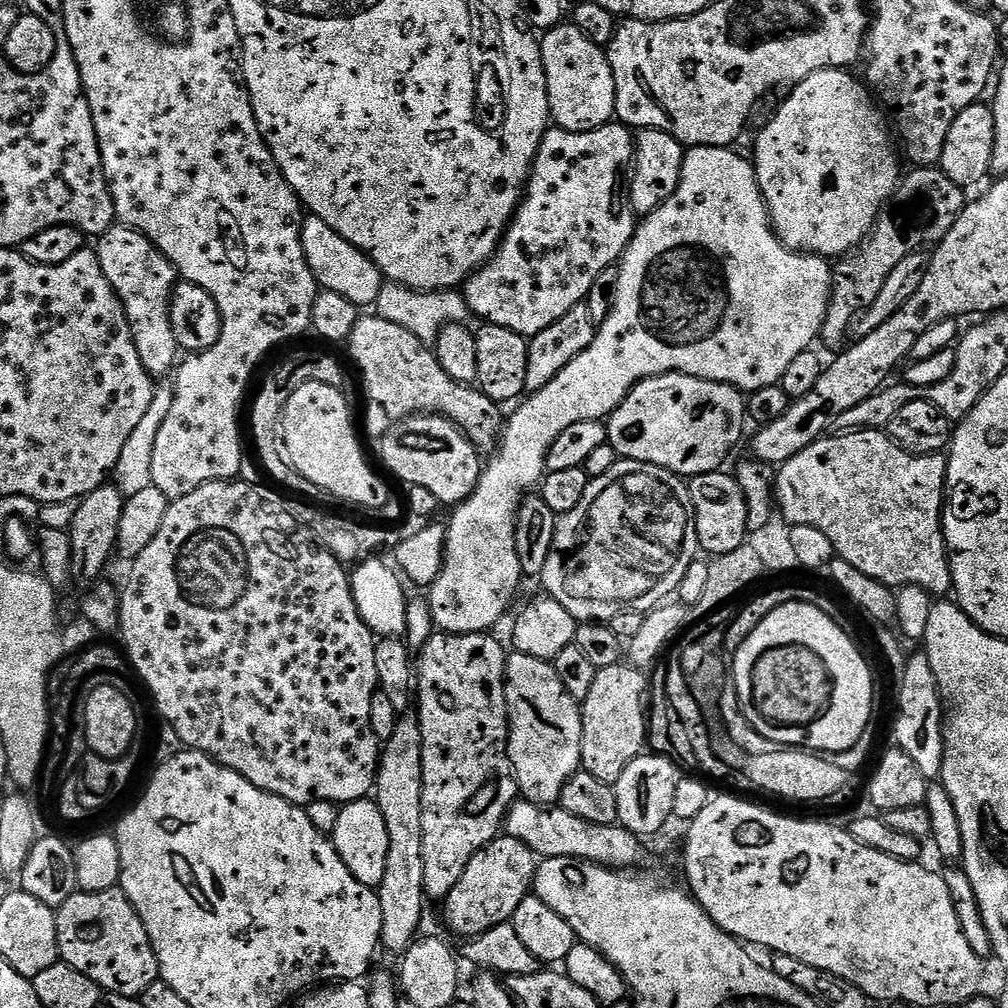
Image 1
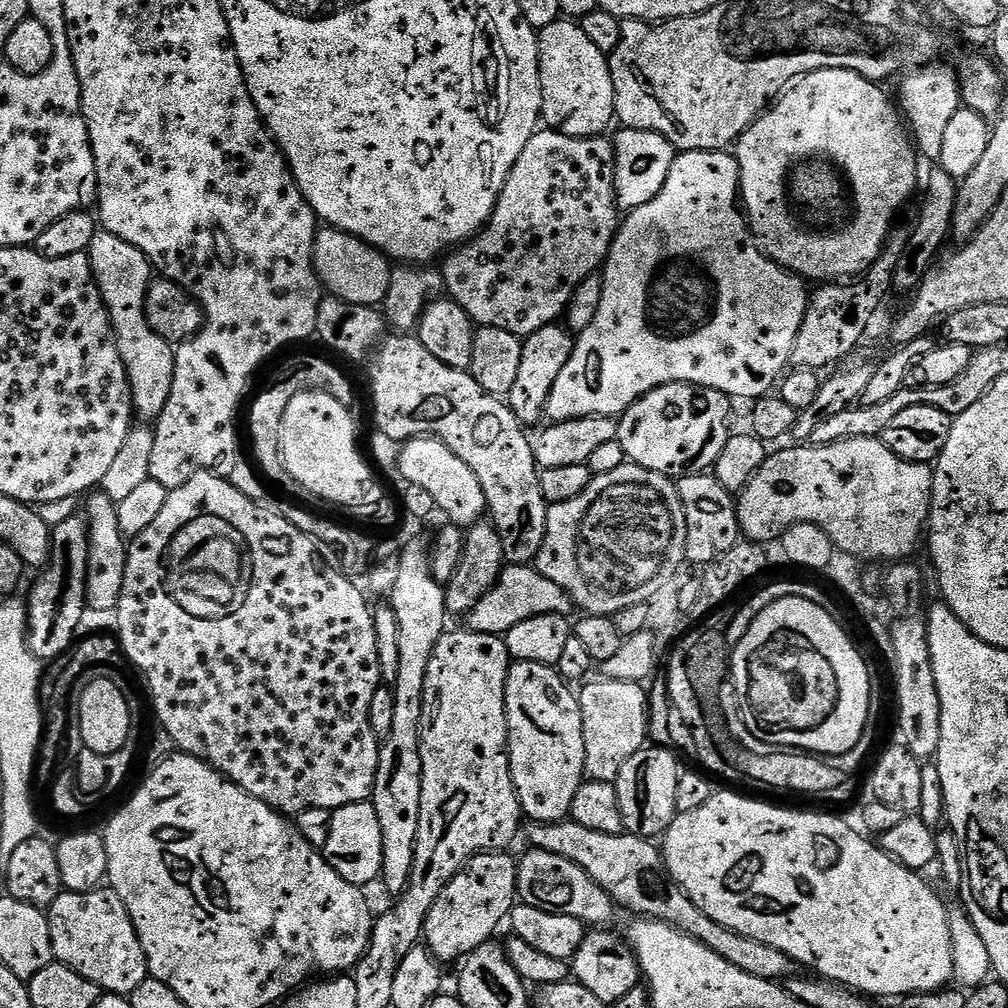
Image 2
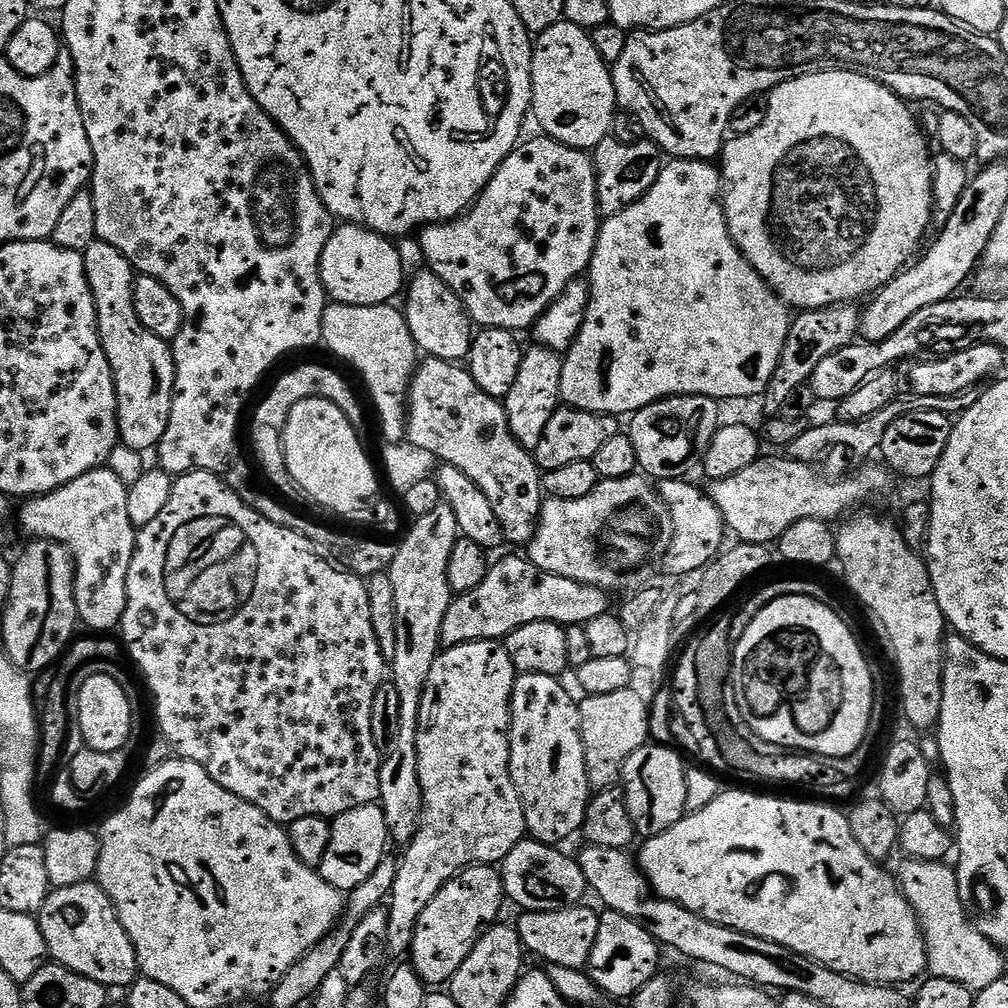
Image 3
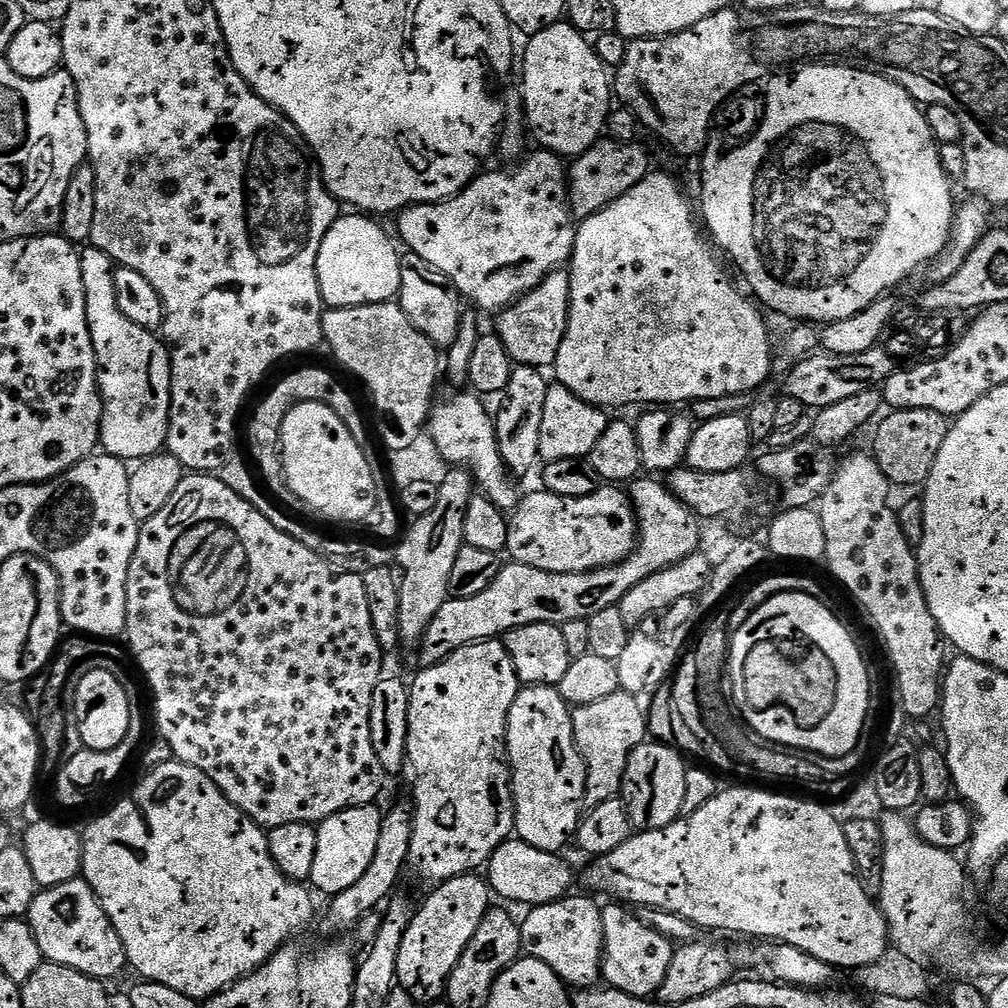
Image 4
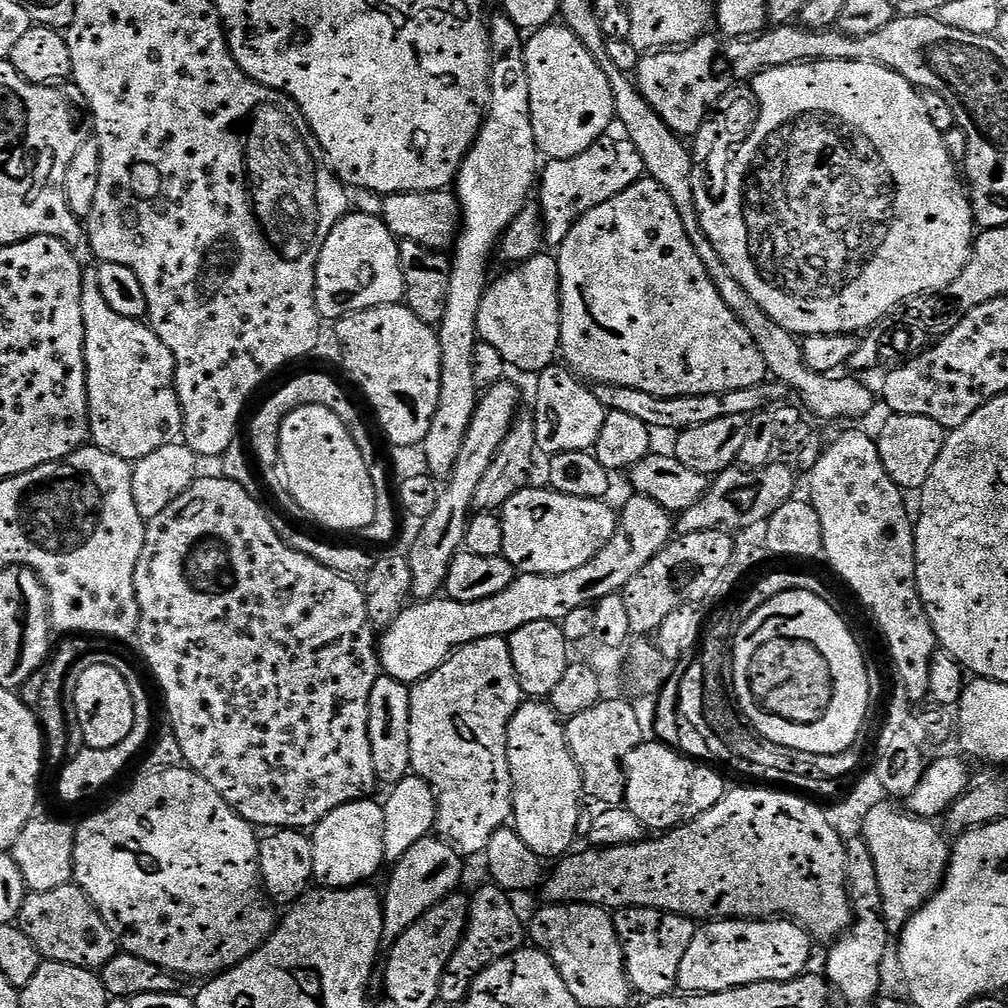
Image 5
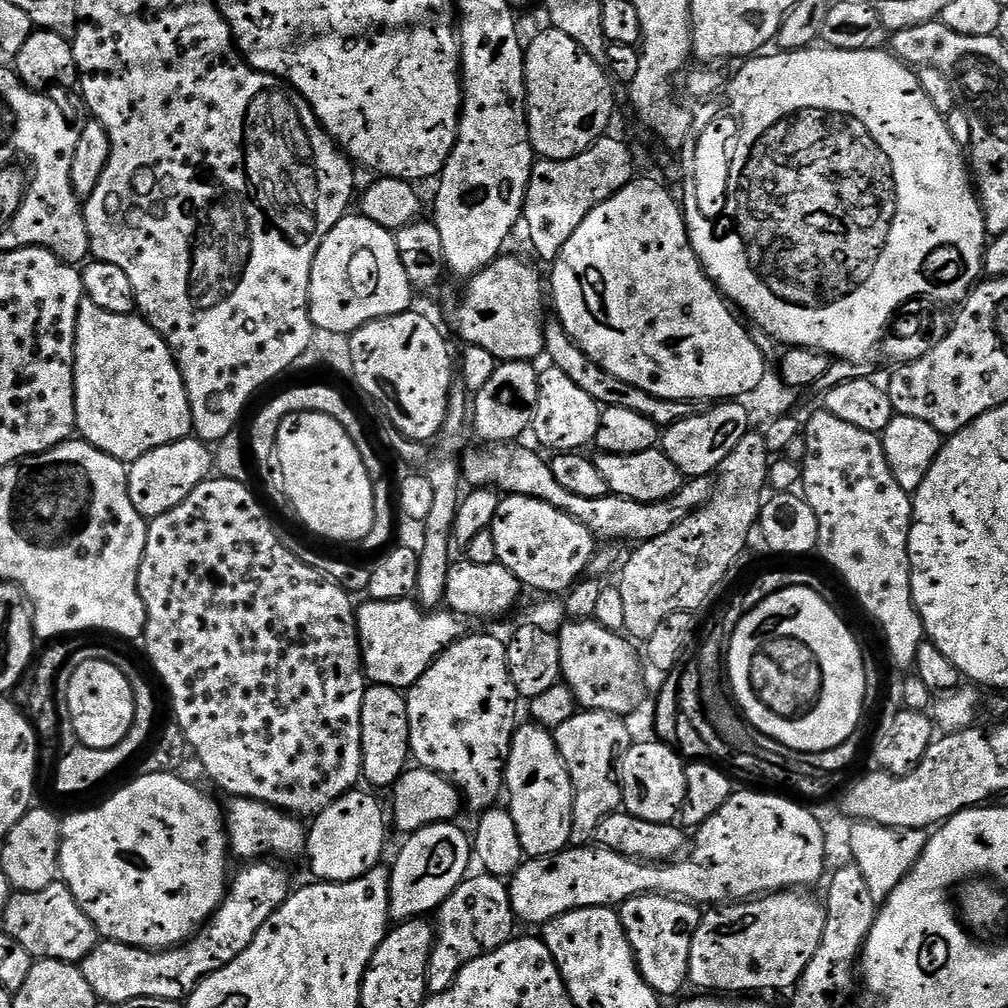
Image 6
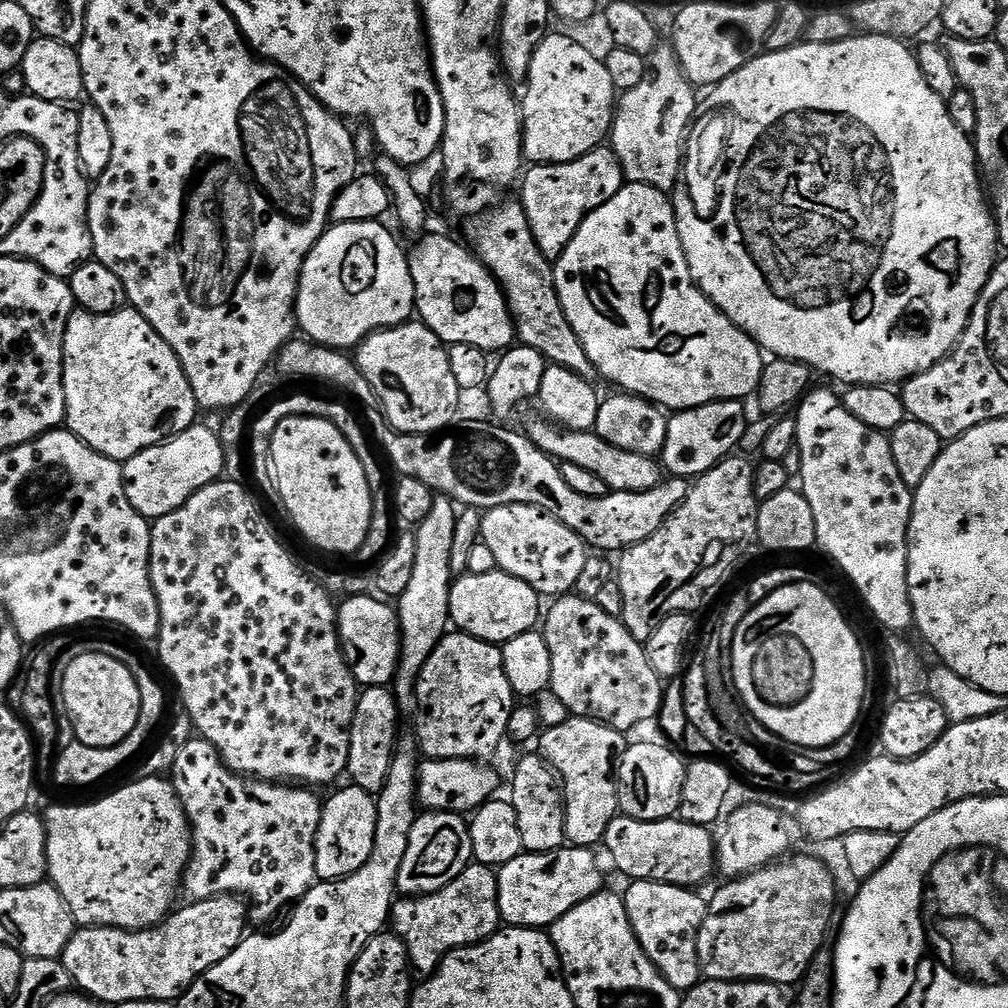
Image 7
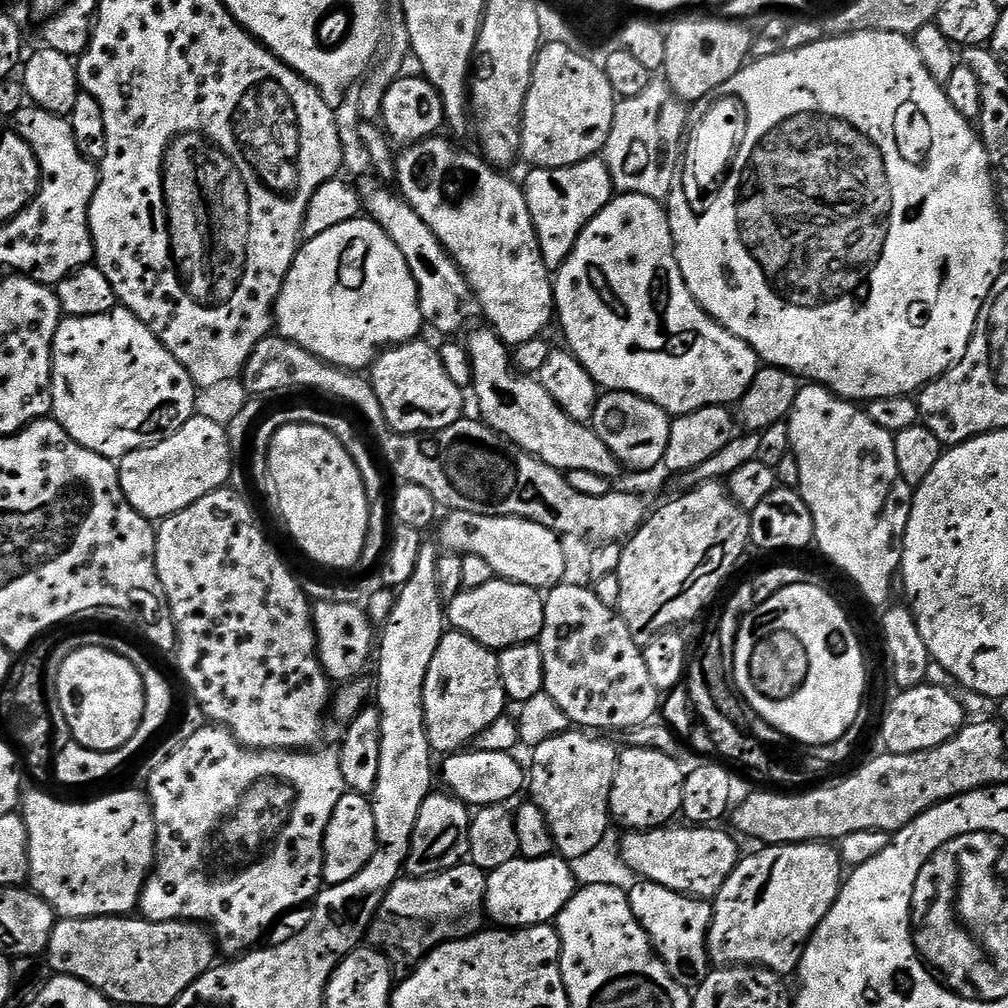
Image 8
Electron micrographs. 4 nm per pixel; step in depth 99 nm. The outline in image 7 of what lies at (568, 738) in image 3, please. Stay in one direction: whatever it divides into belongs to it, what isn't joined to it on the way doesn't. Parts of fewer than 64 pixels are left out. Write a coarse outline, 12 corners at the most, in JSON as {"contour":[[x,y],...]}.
{"contour":[[539,755],[517,762],[510,802],[524,852],[565,847],[564,793]]}

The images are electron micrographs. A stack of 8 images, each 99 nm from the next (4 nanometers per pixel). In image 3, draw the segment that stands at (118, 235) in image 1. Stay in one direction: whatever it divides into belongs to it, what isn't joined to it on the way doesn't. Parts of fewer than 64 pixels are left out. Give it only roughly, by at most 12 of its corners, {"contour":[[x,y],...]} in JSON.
{"contour":[[84,252],[123,447],[155,449],[170,422],[169,341],[134,314],[132,263]]}

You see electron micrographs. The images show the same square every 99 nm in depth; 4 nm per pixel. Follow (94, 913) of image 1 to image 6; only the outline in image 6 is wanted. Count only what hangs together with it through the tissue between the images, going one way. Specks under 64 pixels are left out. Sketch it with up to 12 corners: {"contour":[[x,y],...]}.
{"contour":[[57,882],[16,892],[2,930],[36,960],[79,965],[98,933]]}

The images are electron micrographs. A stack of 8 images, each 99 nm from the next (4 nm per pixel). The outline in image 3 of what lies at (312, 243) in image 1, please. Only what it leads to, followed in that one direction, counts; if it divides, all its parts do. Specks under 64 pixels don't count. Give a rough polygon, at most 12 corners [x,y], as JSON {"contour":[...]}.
{"contour":[[358,224],[320,259],[337,304],[395,301],[406,284],[395,243]]}

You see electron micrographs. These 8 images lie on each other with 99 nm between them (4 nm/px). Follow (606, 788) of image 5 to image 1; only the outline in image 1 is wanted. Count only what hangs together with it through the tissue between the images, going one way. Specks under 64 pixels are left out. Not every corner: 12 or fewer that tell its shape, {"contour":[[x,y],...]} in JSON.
{"contour":[[599,669],[582,702],[583,771],[615,785],[645,751],[650,680]]}

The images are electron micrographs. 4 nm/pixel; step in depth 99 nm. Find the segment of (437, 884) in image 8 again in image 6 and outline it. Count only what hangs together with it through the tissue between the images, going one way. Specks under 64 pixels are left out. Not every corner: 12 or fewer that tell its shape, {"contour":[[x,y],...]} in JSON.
{"contour":[[469,875],[434,913],[428,990],[513,939],[508,884]]}

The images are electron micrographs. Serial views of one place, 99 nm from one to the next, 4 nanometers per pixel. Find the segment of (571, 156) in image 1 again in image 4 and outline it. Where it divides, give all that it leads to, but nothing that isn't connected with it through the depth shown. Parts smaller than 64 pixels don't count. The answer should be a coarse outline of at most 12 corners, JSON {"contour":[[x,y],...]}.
{"contour":[[536,150],[395,217],[491,314],[572,258],[569,169]]}

